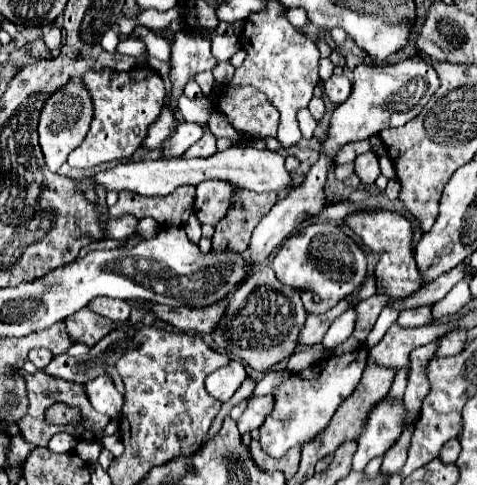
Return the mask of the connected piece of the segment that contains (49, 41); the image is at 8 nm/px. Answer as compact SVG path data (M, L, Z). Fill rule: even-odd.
M51 27L45 35L43 35L43 41L49 49L57 49L61 45L61 29L59 27Z

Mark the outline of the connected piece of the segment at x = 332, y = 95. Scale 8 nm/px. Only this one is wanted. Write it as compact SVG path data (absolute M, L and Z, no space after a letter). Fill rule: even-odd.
M331 75L325 83L323 83L323 91L327 95L327 99L335 105L341 105L347 97L349 97L349 91L351 91L351 81L343 75Z

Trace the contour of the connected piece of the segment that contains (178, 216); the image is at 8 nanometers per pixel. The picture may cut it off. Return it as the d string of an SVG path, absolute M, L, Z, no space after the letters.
M179 187L177 191L165 197L145 197L130 191L121 191L118 201L101 215L101 223L109 219L117 219L125 213L132 214L135 219L151 217L159 225L185 225L189 215L193 213L195 187Z

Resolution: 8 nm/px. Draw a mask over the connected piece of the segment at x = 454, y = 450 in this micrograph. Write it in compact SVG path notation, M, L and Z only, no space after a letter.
M451 439L449 443L445 443L439 451L439 459L441 463L455 463L457 461L457 455L459 455L459 441L457 439Z

